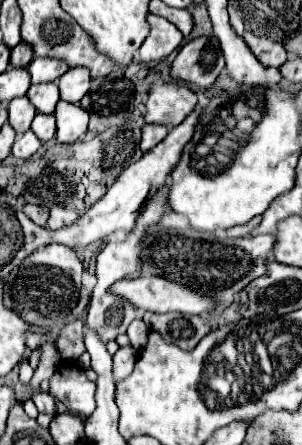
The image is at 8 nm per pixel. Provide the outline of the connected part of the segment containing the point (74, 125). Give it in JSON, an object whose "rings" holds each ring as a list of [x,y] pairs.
{"rings":[[[60,100],[56,106],[56,140],[64,144],[76,142],[88,128],[90,114],[80,104],[70,104]]]}

